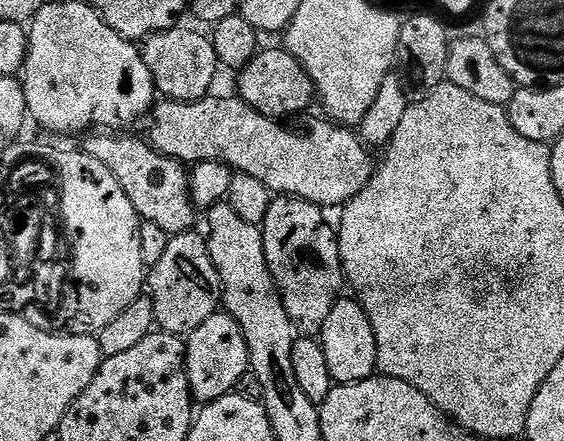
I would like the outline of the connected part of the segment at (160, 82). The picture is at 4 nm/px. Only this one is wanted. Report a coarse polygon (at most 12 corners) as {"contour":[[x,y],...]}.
{"contour":[[184,26],[144,40],[141,56],[164,99],[210,95],[212,39]]}

